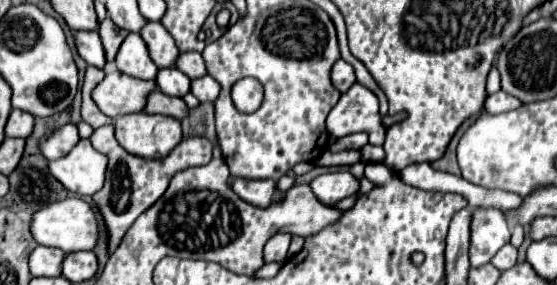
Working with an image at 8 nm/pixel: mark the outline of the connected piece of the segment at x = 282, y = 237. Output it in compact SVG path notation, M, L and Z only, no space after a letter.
M279 232L275 234L267 244L265 244L265 262L277 262L277 260L285 260L287 258L287 250L291 244L291 234Z

